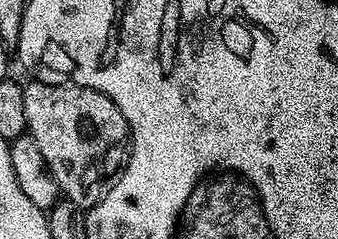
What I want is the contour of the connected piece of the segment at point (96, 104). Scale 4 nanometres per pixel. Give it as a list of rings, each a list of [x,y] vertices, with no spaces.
[[[32,81],[24,83],[23,106],[28,137],[33,138],[35,144],[39,144],[39,150],[43,152],[45,163],[49,165],[49,170],[57,182],[60,193],[72,202],[74,207],[94,206],[104,195],[111,179],[127,161],[127,147],[131,142],[129,124],[125,121],[123,112],[107,95],[98,90],[92,90],[90,86]]]

